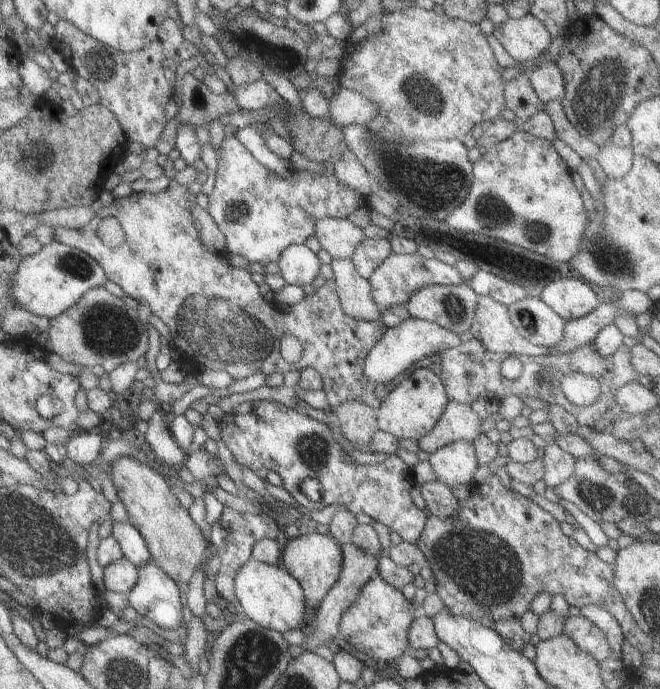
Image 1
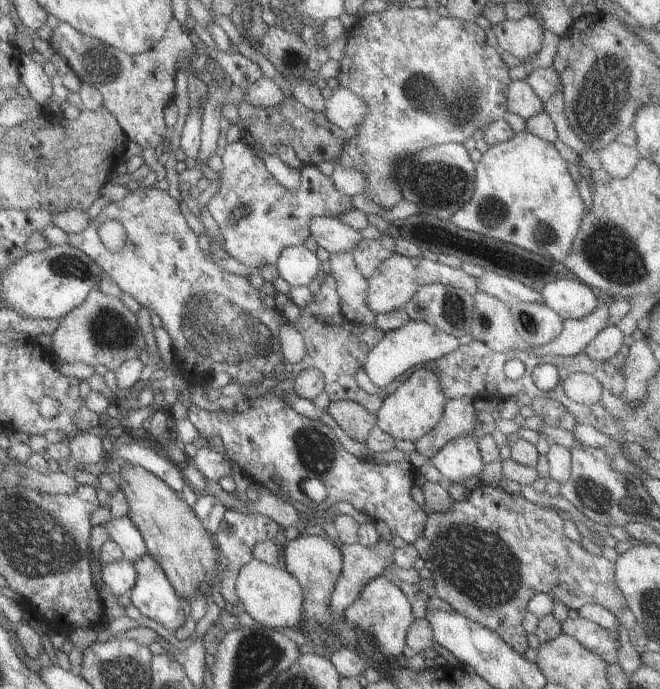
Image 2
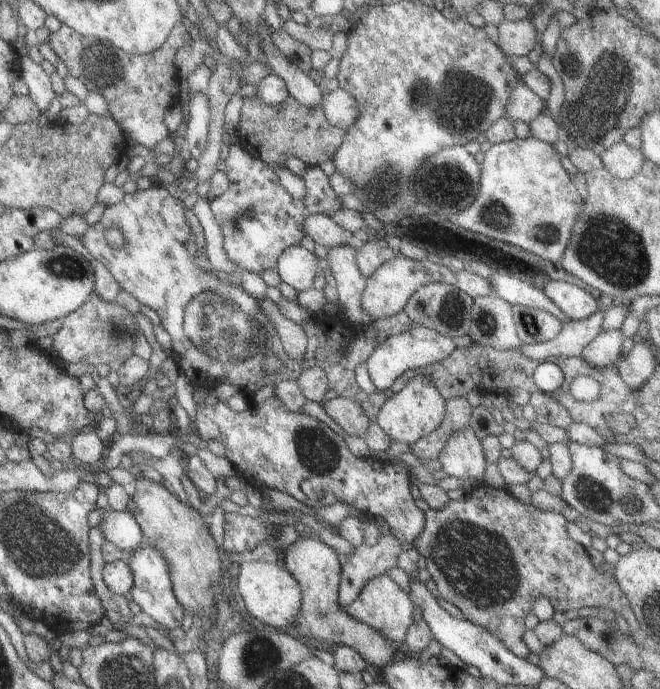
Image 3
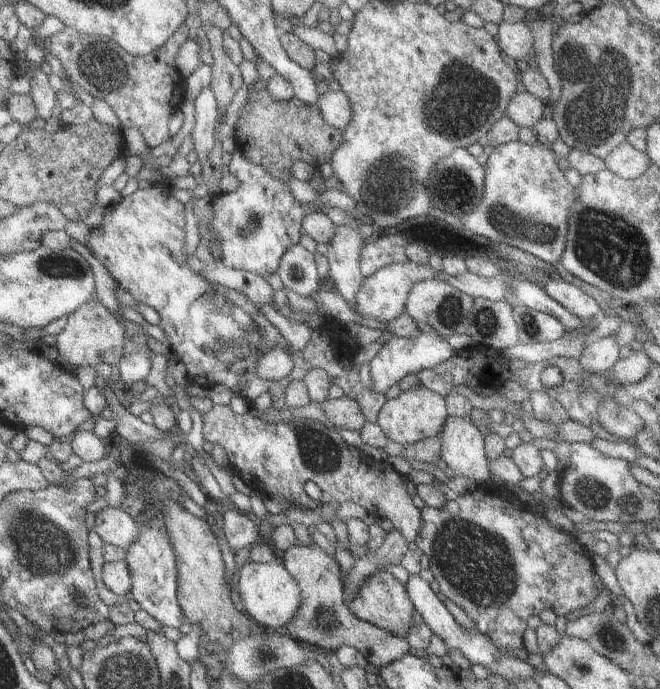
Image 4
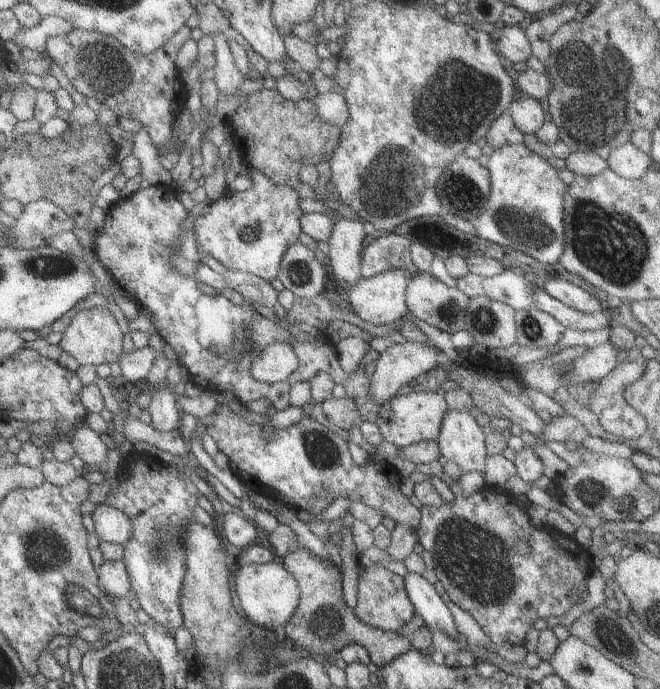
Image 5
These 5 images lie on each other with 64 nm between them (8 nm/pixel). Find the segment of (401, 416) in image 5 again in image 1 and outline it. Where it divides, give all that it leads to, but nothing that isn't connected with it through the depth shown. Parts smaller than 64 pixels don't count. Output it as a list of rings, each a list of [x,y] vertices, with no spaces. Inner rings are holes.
[[[415,369],[392,388],[376,408],[376,428],[392,434],[396,439],[418,440],[435,426],[447,401],[439,378],[429,369]]]

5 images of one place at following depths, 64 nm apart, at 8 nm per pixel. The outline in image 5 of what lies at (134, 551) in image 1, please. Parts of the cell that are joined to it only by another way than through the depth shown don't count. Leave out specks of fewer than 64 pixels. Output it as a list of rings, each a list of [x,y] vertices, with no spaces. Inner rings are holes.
[[[104,503],[95,505],[89,514],[93,521],[94,534],[99,541],[122,544],[129,538],[132,526],[123,511]]]

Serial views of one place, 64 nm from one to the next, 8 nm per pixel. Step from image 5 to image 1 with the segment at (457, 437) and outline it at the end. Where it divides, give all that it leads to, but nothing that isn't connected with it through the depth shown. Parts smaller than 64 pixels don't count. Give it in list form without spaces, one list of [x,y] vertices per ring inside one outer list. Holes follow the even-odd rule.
[[[453,441],[443,445],[441,448],[429,453],[427,461],[435,473],[435,480],[446,482],[449,488],[459,486],[459,484],[471,484],[473,473],[479,466],[472,442],[469,441]]]

